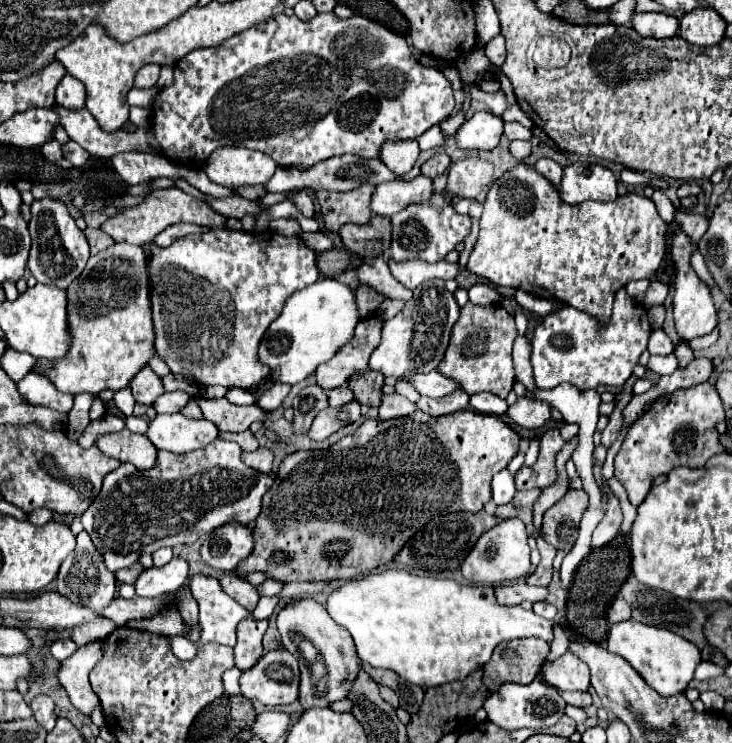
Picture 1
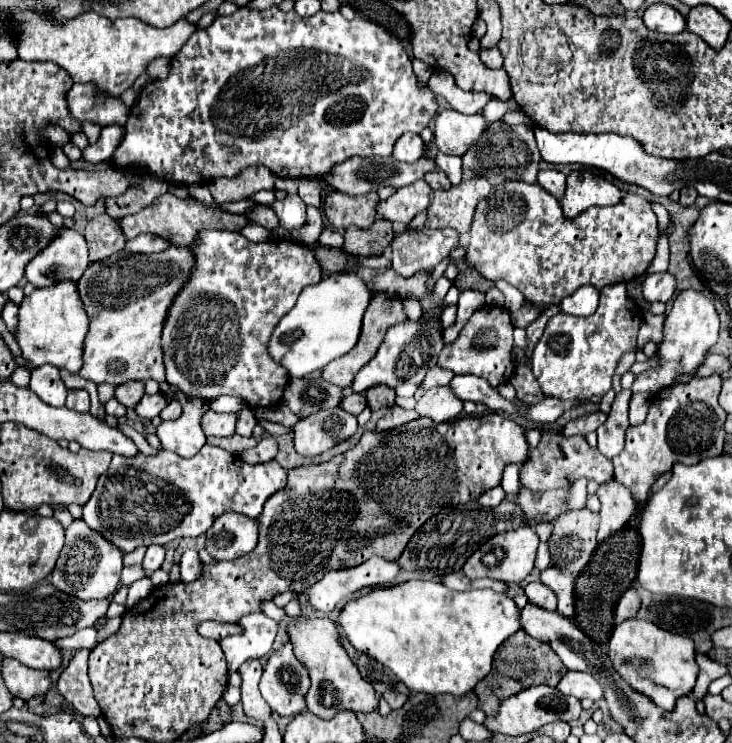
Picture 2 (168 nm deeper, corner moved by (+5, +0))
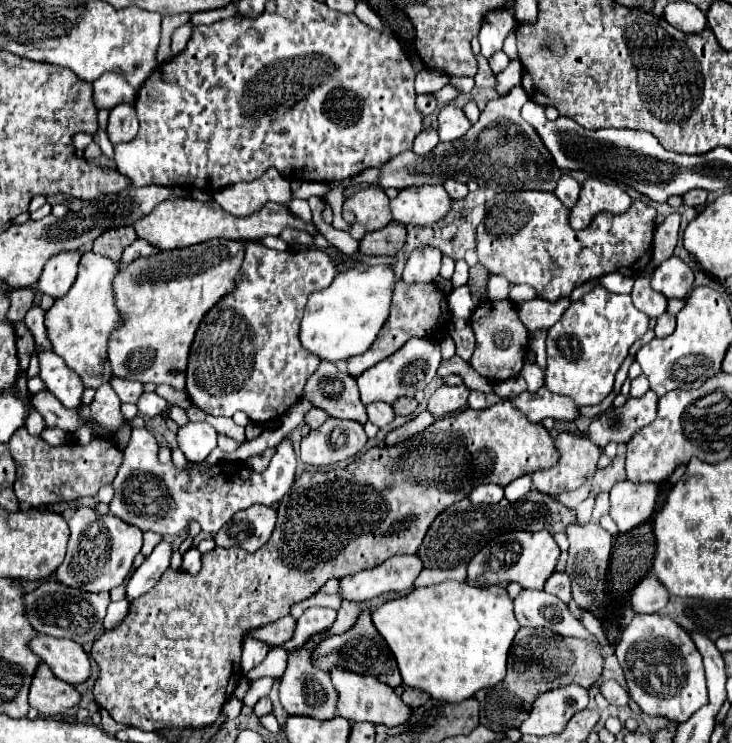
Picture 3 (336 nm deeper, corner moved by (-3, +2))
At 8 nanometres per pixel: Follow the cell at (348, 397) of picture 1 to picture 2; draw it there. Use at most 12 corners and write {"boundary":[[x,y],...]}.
{"boundary":[[348,392],[340,408],[358,416],[366,408],[362,394]]}

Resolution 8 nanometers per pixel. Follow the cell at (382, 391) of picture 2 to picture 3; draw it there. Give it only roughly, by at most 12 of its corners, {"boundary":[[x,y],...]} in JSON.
{"boundary":[[400,398],[392,408],[398,416],[412,416],[418,402]]}

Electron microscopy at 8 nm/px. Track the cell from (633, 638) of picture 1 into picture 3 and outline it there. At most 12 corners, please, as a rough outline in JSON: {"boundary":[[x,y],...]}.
{"boundary":[[634,614],[616,646],[644,714],[686,722],[708,702],[688,632]]}

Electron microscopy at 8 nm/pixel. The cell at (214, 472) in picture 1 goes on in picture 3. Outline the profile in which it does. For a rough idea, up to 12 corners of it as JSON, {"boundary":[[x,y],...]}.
{"boundary":[[134,428],[110,514],[142,532],[216,534],[292,488],[292,440],[262,474],[178,470]]}

